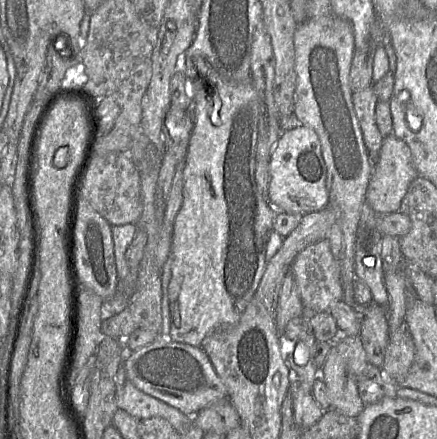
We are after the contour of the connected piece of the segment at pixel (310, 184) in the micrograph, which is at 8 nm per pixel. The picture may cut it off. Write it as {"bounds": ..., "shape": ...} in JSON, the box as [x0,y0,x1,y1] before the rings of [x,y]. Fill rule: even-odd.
{"bounds":[268,123,328,217],"shape":[[[299,123],[282,131],[270,155],[269,173],[268,201],[276,210],[302,217],[328,206],[326,165],[319,138],[311,128]]]}

